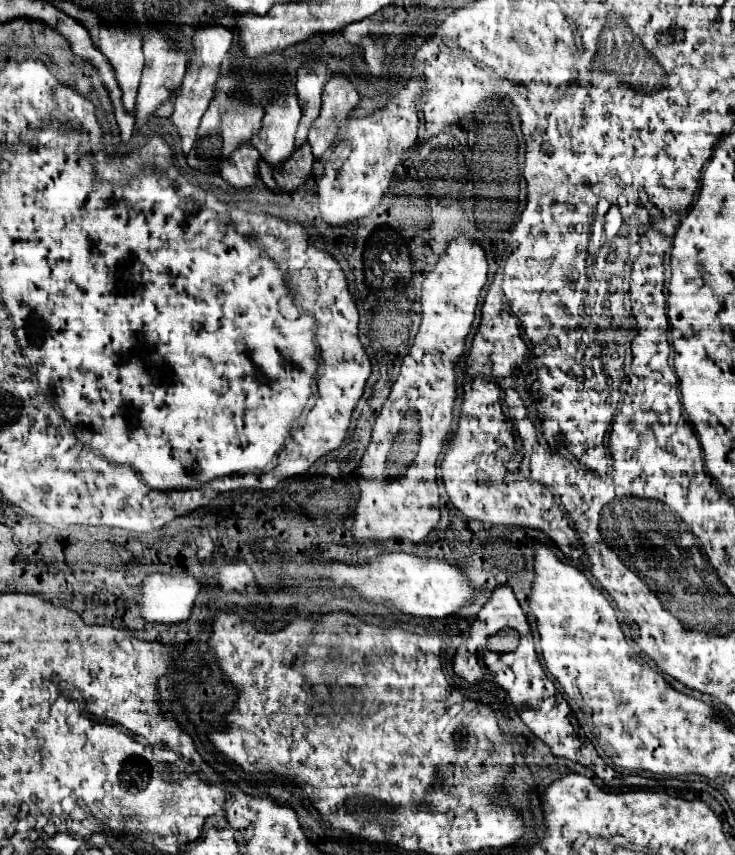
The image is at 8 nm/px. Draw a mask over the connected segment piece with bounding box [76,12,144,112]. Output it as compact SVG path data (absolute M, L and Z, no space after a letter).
M78 12L78 22L90 32L90 38L94 42L94 46L108 58L108 62L112 64L112 70L116 74L118 86L122 90L122 106L126 108L126 112L134 112L134 102L136 102L136 92L138 92L138 82L140 82L140 72L142 72L142 64L144 64L144 56L142 56L142 38L140 34L134 30L112 30L106 28L102 24L102 20L92 14L92 12Z

